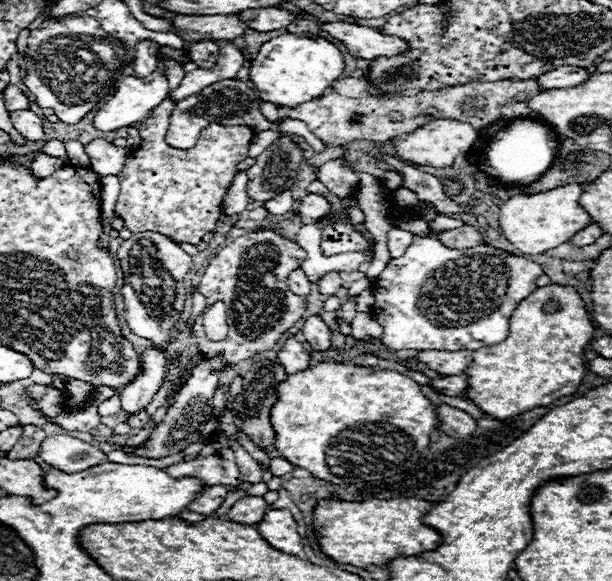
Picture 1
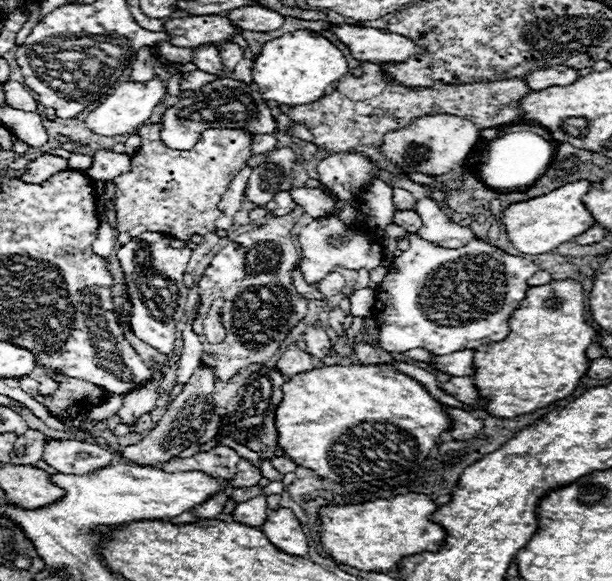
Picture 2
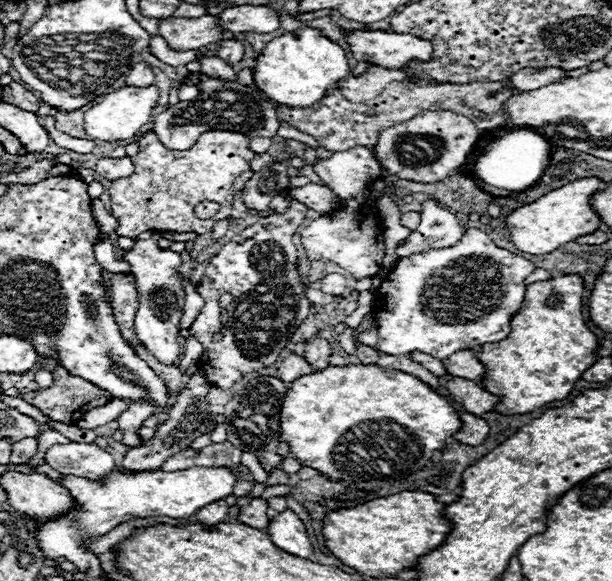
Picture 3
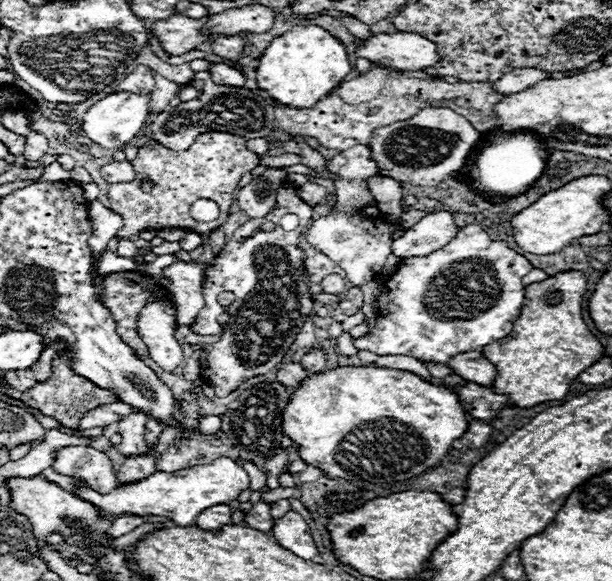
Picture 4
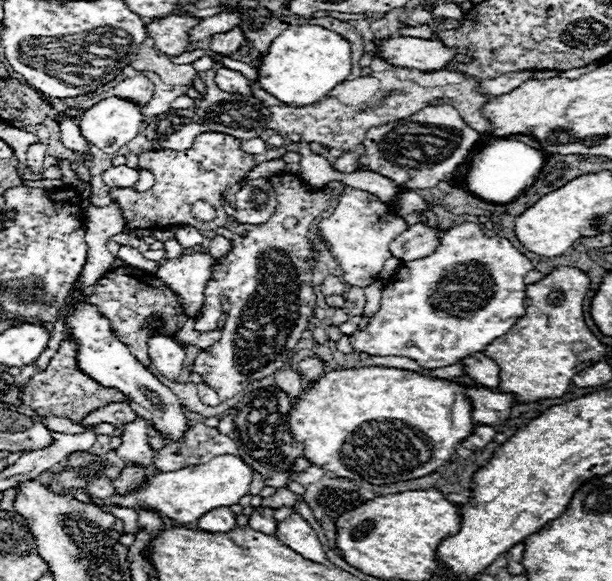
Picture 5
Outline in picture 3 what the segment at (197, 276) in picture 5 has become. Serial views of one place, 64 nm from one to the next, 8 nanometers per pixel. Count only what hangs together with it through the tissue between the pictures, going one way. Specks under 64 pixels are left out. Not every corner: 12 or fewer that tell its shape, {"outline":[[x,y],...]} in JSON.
{"outline":[[182,278],[186,304],[180,326],[190,328],[204,300],[192,282]]}

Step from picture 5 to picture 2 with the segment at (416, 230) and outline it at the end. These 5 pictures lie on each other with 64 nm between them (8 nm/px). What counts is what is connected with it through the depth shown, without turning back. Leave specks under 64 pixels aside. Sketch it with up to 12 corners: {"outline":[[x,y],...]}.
{"outline":[[430,198],[418,200],[418,236],[460,248],[474,230],[454,224]]}

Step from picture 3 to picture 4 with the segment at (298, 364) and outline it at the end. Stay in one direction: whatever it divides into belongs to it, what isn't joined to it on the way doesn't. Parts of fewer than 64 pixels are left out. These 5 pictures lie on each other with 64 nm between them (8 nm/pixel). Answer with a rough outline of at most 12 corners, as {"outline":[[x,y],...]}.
{"outline":[[300,362],[280,366],[276,380],[294,390],[308,376]]}

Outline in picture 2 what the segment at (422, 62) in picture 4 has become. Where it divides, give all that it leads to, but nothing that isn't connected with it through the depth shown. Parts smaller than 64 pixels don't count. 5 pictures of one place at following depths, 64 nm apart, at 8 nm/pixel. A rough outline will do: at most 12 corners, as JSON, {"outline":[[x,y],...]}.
{"outline":[[350,24],[330,26],[362,62],[402,62],[422,52],[410,38]]}

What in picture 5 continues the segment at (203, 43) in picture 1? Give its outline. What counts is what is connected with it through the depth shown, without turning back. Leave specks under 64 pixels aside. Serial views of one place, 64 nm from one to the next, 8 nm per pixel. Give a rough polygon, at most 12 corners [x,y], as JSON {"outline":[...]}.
{"outline":[[230,68],[216,72],[222,90],[252,94],[248,78]]}

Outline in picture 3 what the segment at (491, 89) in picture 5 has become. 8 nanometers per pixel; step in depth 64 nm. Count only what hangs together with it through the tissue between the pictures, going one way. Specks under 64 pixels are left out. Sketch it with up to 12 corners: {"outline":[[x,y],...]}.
{"outline":[[524,68],[508,82],[530,92],[566,78],[562,68]]}

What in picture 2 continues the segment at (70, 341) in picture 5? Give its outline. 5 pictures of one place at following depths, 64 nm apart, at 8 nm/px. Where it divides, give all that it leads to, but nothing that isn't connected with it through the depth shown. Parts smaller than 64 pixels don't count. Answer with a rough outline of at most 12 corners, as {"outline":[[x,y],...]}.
{"outline":[[56,374],[54,396],[34,396],[56,418],[76,418],[106,400],[96,384]]}

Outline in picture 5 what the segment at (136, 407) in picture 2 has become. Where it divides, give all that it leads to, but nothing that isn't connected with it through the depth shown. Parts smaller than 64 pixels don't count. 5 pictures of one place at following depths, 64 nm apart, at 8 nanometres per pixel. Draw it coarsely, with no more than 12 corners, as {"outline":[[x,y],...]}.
{"outline":[[144,418],[122,426],[122,444],[116,454],[126,464],[158,470],[146,440]]}

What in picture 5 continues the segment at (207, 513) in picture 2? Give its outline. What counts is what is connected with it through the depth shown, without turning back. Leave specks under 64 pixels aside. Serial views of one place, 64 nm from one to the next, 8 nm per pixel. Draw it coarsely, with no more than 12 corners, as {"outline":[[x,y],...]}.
{"outline":[[230,508],[204,514],[196,526],[204,532],[228,532],[236,528]]}

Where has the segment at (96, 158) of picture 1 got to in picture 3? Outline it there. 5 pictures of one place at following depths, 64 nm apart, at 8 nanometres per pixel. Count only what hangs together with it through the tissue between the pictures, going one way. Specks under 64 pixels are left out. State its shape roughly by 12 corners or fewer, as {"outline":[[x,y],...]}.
{"outline":[[100,158],[96,174],[106,180],[128,176],[134,164],[124,158]]}

